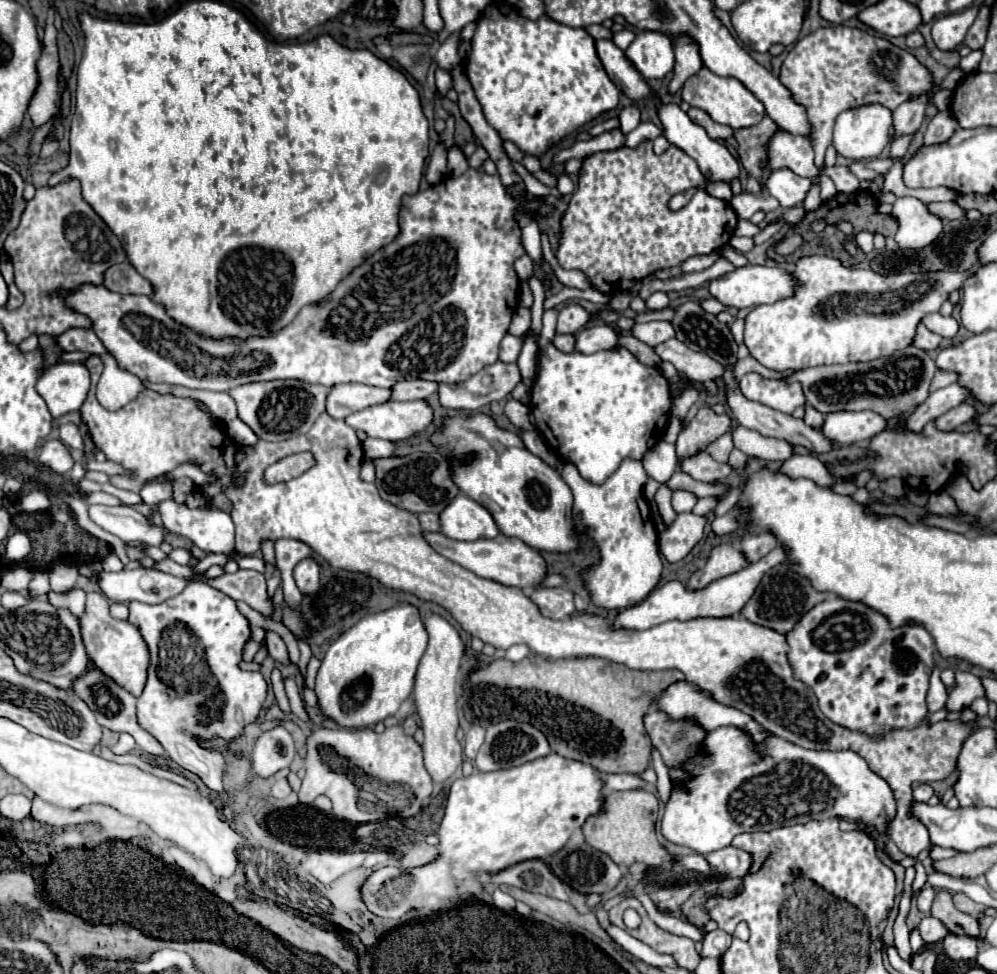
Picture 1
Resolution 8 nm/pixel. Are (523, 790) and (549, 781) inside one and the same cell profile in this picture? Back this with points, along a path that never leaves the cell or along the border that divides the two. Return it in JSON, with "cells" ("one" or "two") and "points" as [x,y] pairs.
{"cells":"one","points":[[535,782]]}

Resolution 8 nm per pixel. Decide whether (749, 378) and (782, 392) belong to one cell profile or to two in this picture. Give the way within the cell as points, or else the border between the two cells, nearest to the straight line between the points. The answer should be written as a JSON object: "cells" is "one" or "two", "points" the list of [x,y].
{"cells":"one","points":[[775,398]]}

